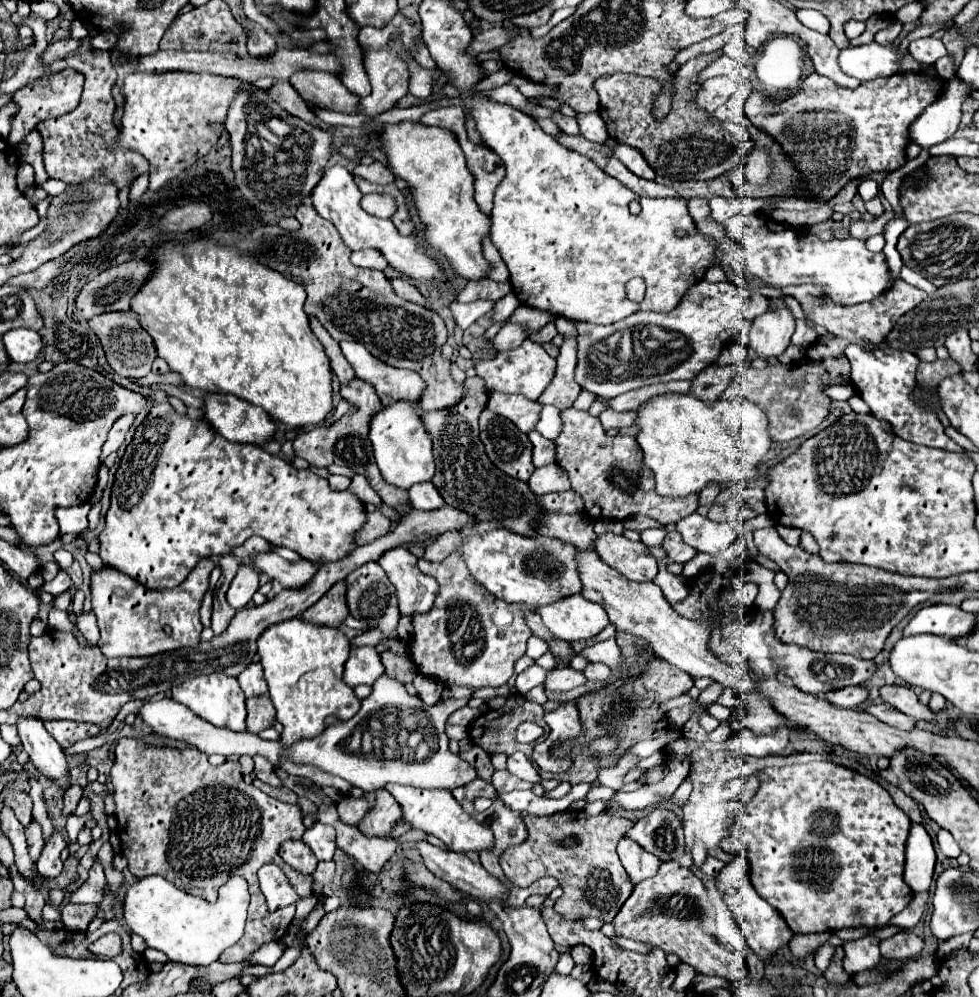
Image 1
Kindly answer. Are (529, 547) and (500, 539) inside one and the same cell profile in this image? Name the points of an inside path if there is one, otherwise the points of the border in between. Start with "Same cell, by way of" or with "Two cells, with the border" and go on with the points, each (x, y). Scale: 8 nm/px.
Same cell, by way of (513, 539)

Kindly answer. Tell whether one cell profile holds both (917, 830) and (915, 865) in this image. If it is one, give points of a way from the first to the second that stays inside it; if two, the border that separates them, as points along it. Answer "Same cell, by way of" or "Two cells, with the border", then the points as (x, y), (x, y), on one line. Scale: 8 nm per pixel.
Same cell, by way of (918, 848)

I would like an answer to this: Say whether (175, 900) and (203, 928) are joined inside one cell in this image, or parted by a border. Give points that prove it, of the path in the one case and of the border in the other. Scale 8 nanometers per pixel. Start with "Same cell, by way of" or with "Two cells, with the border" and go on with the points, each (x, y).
Same cell, by way of (189, 913)

